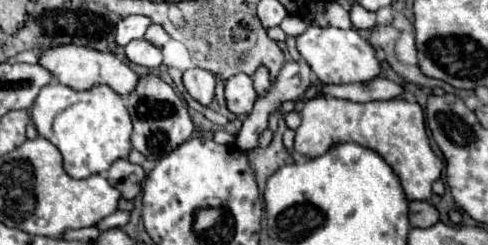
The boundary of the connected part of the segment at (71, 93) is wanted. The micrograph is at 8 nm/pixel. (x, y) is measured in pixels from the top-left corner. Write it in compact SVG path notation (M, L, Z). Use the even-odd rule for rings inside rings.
M53 80L43 86L35 98L31 106L31 120L39 136L59 148L63 154L63 166L71 178L103 174L115 160L127 158L131 152L131 118L123 96L115 94L115 90L105 84L95 84L89 90L77 92Z

